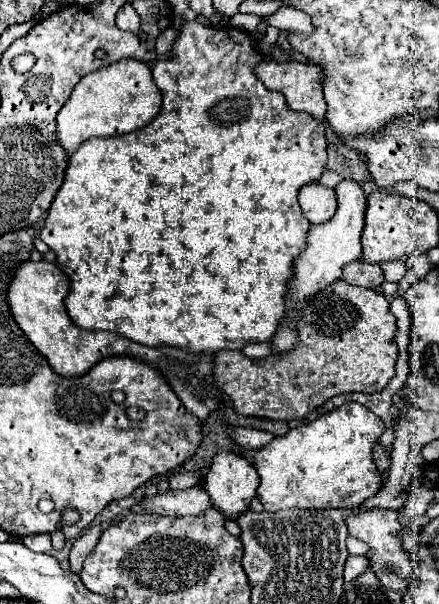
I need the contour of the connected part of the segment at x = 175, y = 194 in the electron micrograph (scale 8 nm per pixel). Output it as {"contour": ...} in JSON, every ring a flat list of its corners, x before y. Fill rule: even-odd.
{"contour":[[186,21,182,27,180,27,180,33,172,45,172,51,160,59,154,67,152,67,152,77,154,77,154,83,156,87,162,91,162,107,160,107,160,113,152,119,152,123,148,123,146,127,142,129,136,129,132,133,124,133,124,135,118,135,118,137,92,137,88,141,84,141,78,151,70,157,70,163,68,163,68,169,66,169,66,179,62,183,62,187,58,189,58,195,54,197,52,205,50,205,50,211,48,211,48,217,46,217,46,223,44,223,44,229,40,231,40,239,56,253,56,261,60,265,60,269,70,277,70,295,66,297,66,309,68,309,68,315,70,319,86,329,86,331,114,331,122,337,128,337,130,341,136,341,136,343,142,343,142,345,178,345,178,347,186,347,190,349,192,353,216,353,224,347,224,343,230,343,230,341,268,341,276,329,278,329,278,323,280,319,284,317,284,293,286,293,286,283,290,281,290,267,294,267,294,259,298,259,298,255,302,255,302,249,306,249,306,231,310,229,310,223,306,221,306,217,300,213,300,205,298,205,298,191,304,187,304,185,310,185,310,183,316,183,320,179,320,175,324,173,324,167,326,167,326,133,324,133,324,125,318,123,314,117,310,117,308,113,296,113,288,107,286,99,282,93,276,93,276,91,270,91,264,87,264,83,254,75,254,67,262,61,264,57,258,53,256,49,256,41,252,39,252,35,248,31,242,31,242,29,236,29,236,27,212,27,212,25,202,25,200,21]]}

